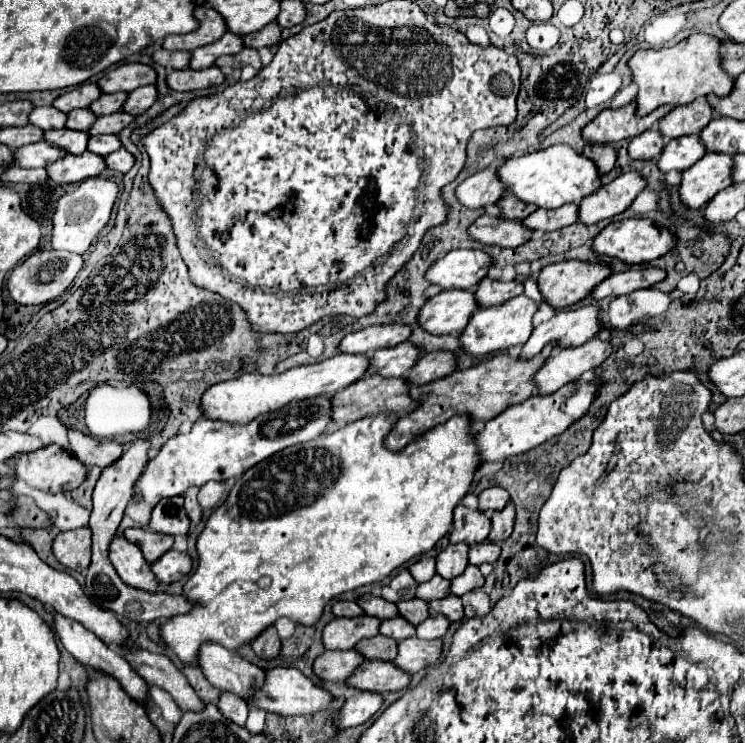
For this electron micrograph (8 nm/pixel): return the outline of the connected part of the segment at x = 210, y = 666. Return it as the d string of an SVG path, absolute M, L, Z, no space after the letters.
M204 643L200 647L200 669L210 685L236 693L242 699L248 699L264 683L264 671L218 643Z

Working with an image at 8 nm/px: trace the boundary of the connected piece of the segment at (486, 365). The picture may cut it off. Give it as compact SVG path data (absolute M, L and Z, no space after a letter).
M556 341L546 345L542 349L542 353L538 353L532 359L514 359L508 353L500 353L500 355L486 359L486 361L482 361L470 369L454 371L452 375L442 377L438 381L432 381L428 385L412 387L410 389L412 397L420 399L422 405L396 421L392 435L386 437L386 447L392 451L400 451L408 443L412 443L414 437L426 433L428 429L434 429L436 425L446 423L456 413L468 413L474 421L486 423L492 417L500 415L504 411L504 407L526 401L528 397L532 397L536 393L536 383L532 383L532 375L536 375L536 371L540 369L540 363L544 363L544 359L548 359L548 355L552 353L552 349L556 345L558 345Z

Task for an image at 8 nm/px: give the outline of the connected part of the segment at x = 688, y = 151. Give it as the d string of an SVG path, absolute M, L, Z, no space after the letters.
M686 135L686 137L672 139L670 143L666 143L666 147L658 159L658 167L662 173L668 173L672 169L686 171L704 155L706 155L706 147L700 141L700 137L698 135L690 135L690 137Z

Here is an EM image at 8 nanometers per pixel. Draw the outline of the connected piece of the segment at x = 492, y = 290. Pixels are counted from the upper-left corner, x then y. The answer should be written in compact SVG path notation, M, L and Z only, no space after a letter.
M484 277L482 283L478 285L476 291L476 299L480 303L480 307L492 307L492 305L500 305L516 295L524 293L524 285L522 281L496 281L490 277Z

